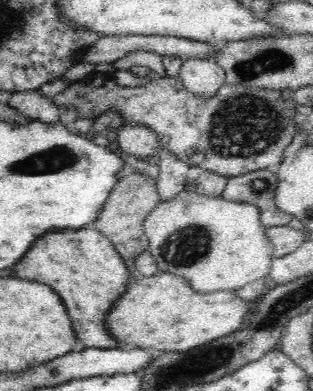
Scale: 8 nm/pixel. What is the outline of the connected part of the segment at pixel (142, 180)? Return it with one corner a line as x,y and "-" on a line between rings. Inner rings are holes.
143,171
123,175
115,190
111,191
111,195
93,227
113,242
123,259
136,258
149,247
149,238
143,225
145,218
159,202
161,202
161,194
157,192
157,178
151,178

